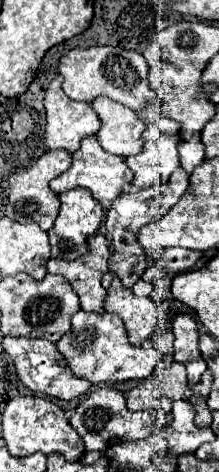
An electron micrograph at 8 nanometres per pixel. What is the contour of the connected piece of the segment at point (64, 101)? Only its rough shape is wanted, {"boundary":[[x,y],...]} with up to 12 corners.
{"boundary":[[55,76],[45,94],[47,150],[75,152],[99,116]]}

